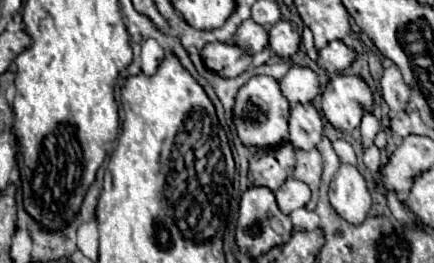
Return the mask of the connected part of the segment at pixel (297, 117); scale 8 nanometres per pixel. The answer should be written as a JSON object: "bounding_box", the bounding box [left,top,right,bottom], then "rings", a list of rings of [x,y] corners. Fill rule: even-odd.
{"bounding_box":[289,104,323,150],"rings":[[[295,104],[289,118],[289,142],[295,148],[311,150],[321,142],[323,122],[313,104]]]}

